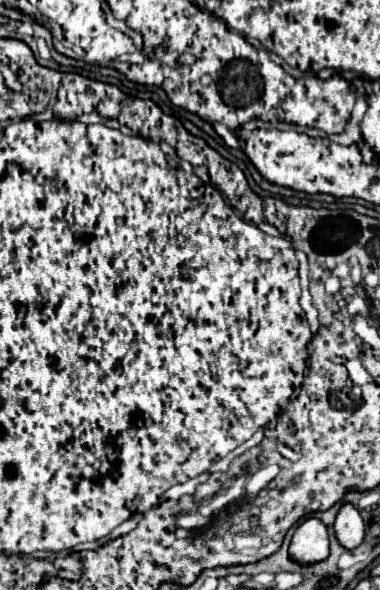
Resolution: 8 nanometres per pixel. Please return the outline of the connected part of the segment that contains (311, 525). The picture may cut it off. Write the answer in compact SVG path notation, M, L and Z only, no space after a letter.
M307 518L293 534L289 556L301 566L325 560L330 553L328 529L319 518Z

